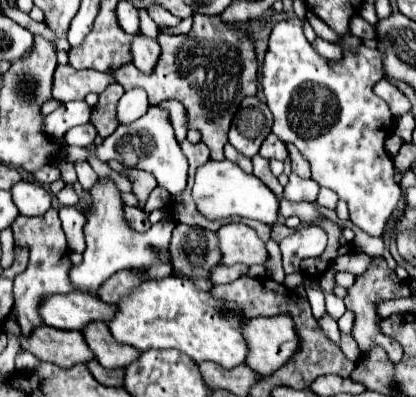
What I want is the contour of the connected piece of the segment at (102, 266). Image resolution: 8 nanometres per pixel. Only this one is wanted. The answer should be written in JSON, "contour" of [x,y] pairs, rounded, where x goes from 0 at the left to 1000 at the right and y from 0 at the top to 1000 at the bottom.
{"contour":[[[236,448],[226,474],[216,479],[226,514],[216,524],[212,564],[202,574],[207,589],[207,630],[192,665],[173,670],[168,680],[168,710],[178,730],[226,741],[240,730],[240,720],[284,680],[298,675],[337,675],[361,670],[365,660],[380,660],[380,625],[399,625],[409,615],[409,589],[423,569],[416,554],[387,554],[368,564],[351,589],[332,589],[298,559],[298,509],[288,504],[288,479],[264,448]]]}

